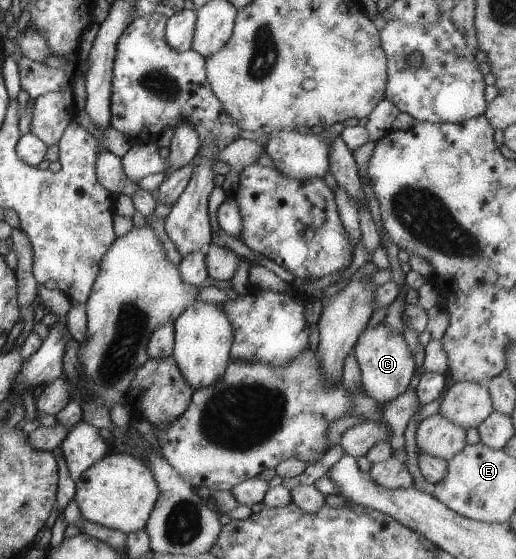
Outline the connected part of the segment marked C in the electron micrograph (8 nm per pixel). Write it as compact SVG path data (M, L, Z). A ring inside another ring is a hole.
M382 322L364 329L358 335L352 351L360 369L361 388L378 404L401 395L416 378L416 361L402 333L390 329Z

